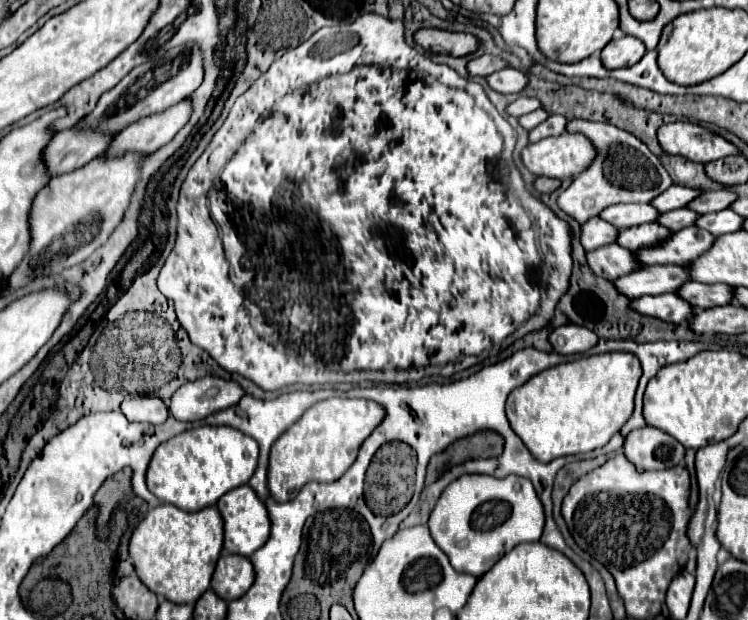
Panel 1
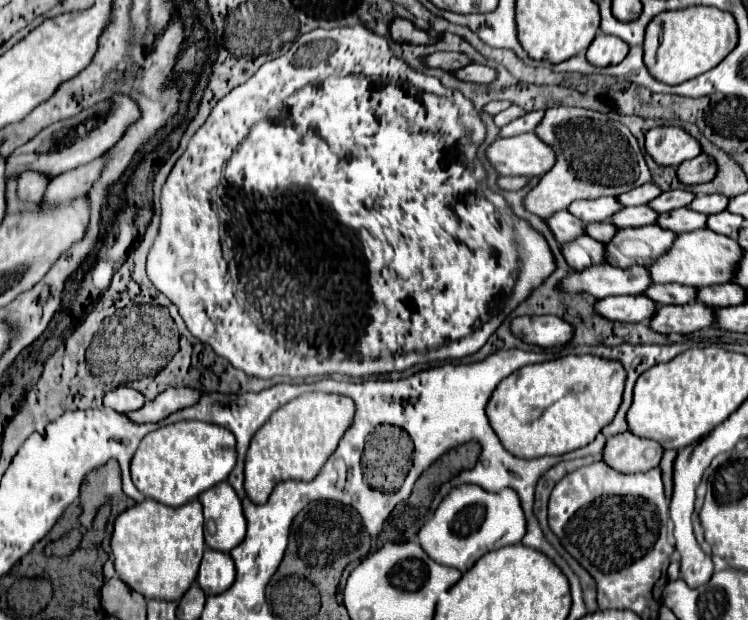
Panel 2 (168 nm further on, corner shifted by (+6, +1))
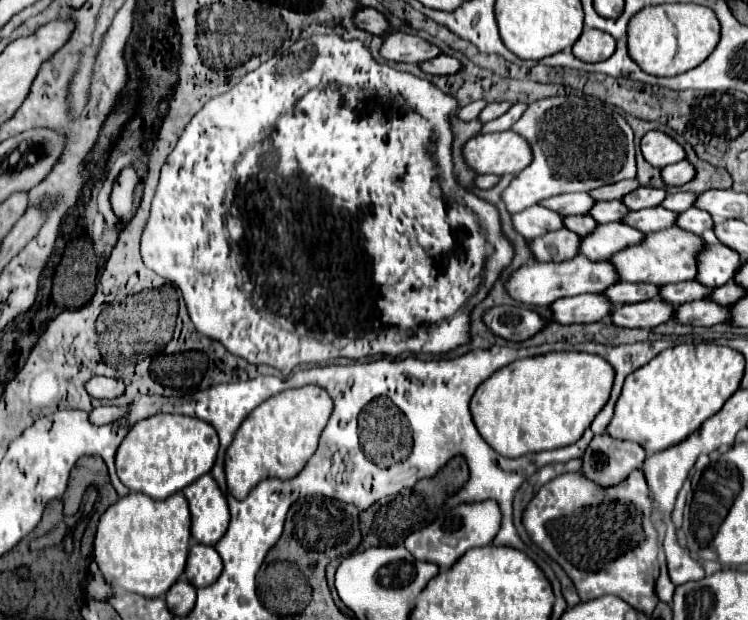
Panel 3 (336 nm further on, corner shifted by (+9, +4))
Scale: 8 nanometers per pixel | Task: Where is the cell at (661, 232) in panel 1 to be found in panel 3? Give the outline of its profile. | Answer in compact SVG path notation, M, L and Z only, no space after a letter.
M573 215L565 217L565 227L573 229L575 233L581 233L581 237L587 237L597 227L597 221L591 215Z

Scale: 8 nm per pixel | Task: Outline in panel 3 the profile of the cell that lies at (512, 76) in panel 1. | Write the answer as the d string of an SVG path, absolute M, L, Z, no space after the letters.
M441 55L441 57L435 57L433 61L425 61L419 67L425 73L431 73L431 75L455 75L455 73L459 73L463 69L459 59L449 57L449 55Z

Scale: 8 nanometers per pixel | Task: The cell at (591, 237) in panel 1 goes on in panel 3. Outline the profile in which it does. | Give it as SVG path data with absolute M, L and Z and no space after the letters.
M533 205L513 215L513 225L525 239L537 239L549 231L563 229L563 217L551 209L545 209L543 205Z

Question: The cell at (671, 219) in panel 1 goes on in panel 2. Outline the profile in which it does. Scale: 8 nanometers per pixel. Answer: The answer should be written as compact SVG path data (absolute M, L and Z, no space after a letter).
M626 206L616 216L612 216L612 224L616 228L630 228L630 226L646 226L646 224L656 224L658 212L654 212L648 206Z

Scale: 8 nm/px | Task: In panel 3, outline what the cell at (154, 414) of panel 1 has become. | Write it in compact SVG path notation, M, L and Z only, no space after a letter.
M93 377L87 383L89 395L95 399L115 399L125 393L125 383L119 379L109 379L109 377Z

